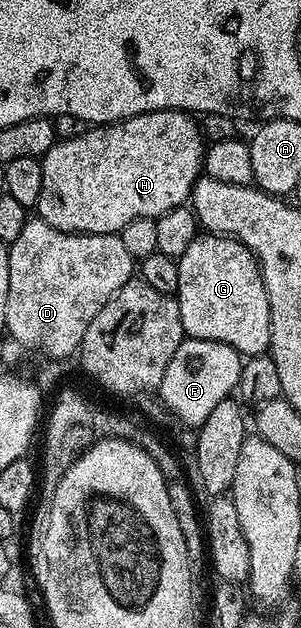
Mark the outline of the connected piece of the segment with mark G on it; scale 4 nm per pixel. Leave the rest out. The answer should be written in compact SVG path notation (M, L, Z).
M199 233L176 262L180 269L176 298L180 305L182 329L189 338L232 345L232 349L236 349L243 357L269 352L270 306L268 293L262 284L262 268L257 257L239 239L231 239L228 235Z

